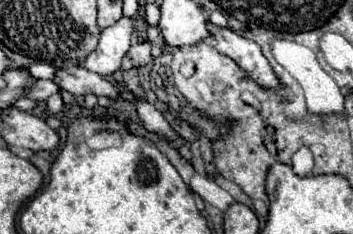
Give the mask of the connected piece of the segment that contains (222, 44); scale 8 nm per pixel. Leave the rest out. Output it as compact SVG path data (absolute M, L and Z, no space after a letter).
M208 23L208 31L216 41L214 47L222 55L232 57L244 71L248 71L248 75L254 81L258 81L260 85L270 87L270 89L280 87L276 75L272 73L270 63L266 61L266 57L260 51L258 43L238 35L236 31L232 31L228 27L218 27L218 25L212 25L212 23Z

